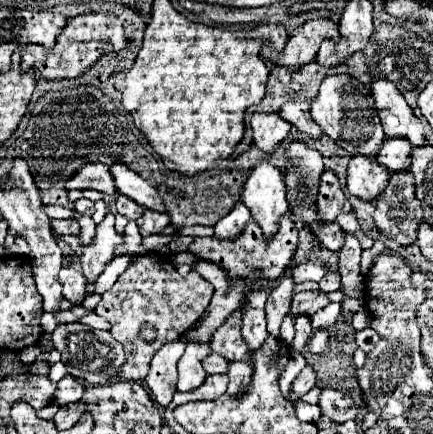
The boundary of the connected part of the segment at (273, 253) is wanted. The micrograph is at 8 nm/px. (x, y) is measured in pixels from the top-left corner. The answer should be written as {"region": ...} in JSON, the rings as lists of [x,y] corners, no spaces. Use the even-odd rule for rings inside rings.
{"region":[[[286,214],[282,218],[280,230],[276,234],[276,238],[272,238],[272,242],[264,242],[264,236],[260,234],[260,228],[254,226],[254,222],[250,220],[244,234],[240,234],[240,238],[236,242],[224,242],[218,238],[196,238],[192,244],[192,254],[196,254],[200,260],[212,262],[220,268],[224,268],[228,272],[230,278],[230,286],[236,286],[240,280],[276,280],[284,274],[284,268],[290,264],[294,250],[296,250],[296,242],[298,242],[298,230],[294,226],[294,222],[290,220],[290,216]]]}

